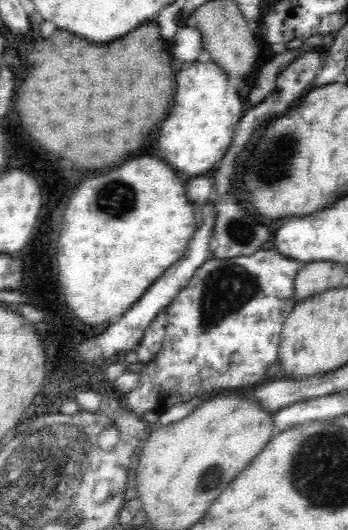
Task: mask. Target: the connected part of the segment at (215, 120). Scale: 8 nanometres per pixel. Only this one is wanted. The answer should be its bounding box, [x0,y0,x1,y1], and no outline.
[157,23,245,175]

